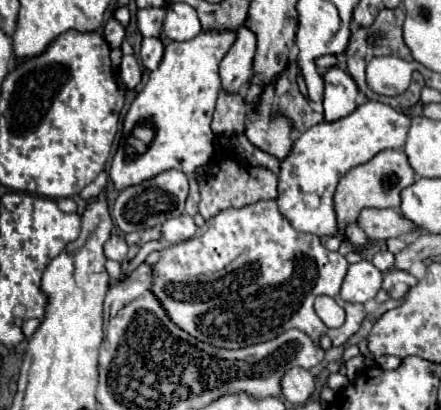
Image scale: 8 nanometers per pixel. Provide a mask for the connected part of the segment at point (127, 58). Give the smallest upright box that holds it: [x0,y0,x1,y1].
[120,55,142,89]

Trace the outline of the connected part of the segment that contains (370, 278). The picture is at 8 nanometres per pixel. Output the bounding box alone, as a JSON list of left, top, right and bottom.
[340,259,382,303]

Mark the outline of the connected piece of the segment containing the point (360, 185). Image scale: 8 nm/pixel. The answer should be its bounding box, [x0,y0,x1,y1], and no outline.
[322,149,416,251]

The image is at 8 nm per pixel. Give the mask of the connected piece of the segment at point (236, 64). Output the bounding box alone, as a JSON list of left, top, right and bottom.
[220,25,256,95]

